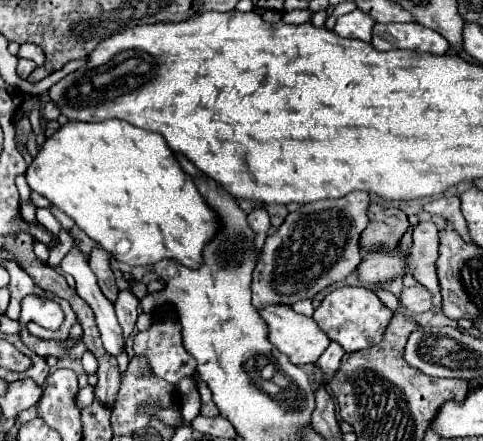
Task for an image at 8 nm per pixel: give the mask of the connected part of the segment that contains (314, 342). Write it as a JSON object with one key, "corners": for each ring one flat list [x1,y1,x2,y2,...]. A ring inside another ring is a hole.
{"corners":[[267,305,259,311,269,327,269,341,285,353,291,363,315,363,327,349,329,337,319,331,319,325,305,315,299,315,289,305]]}

